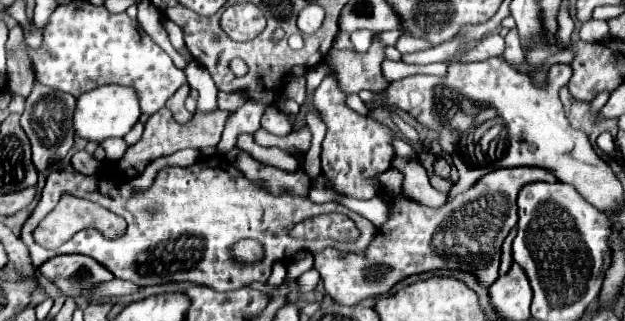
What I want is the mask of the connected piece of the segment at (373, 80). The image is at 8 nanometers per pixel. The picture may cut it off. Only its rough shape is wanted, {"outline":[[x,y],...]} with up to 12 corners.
{"outline":[[374,39],[368,53],[330,51],[340,89],[380,93],[385,46]]}

